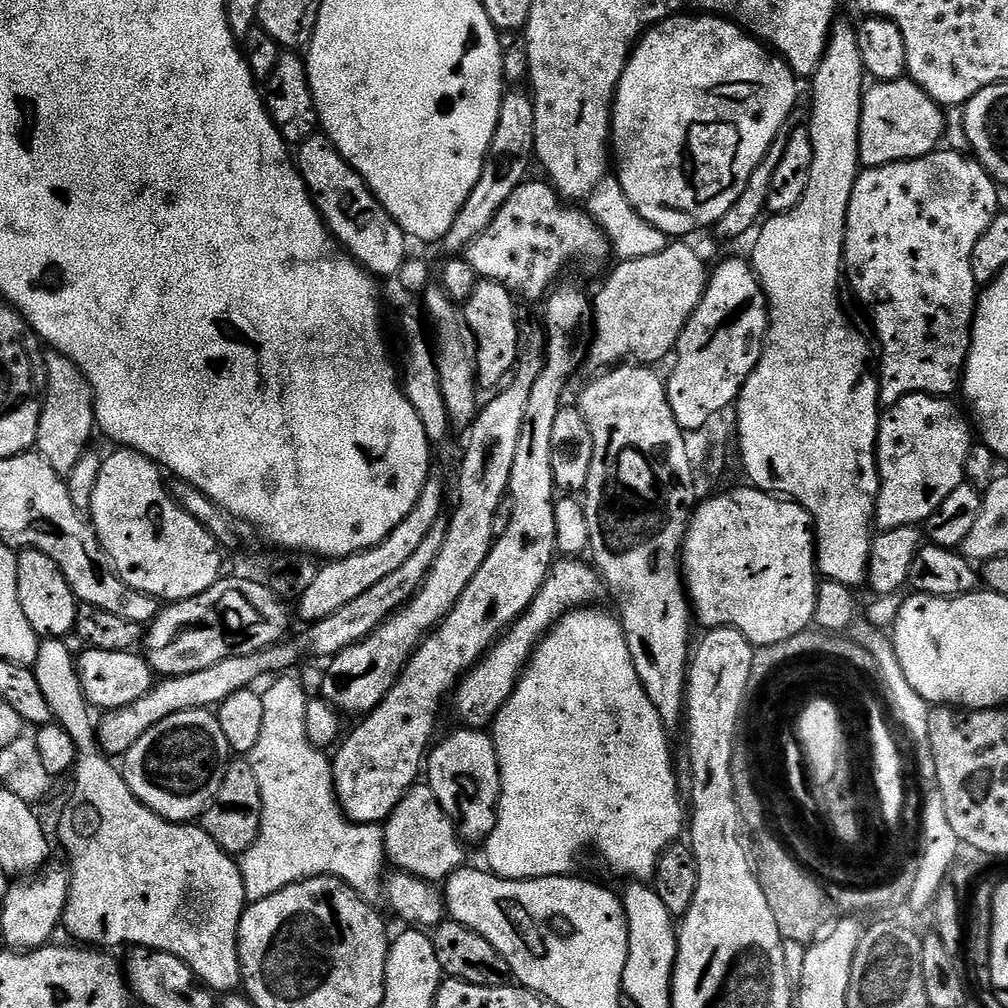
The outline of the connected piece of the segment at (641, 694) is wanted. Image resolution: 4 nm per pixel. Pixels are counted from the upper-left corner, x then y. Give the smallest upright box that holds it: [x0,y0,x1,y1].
[486,606,686,882]

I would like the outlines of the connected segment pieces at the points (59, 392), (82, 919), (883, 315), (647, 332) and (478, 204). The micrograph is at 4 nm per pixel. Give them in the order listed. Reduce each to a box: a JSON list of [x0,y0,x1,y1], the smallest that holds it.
[[35,350,97,474],[34,638,248,994],[843,150,1001,406],[588,242,710,370],[442,90,536,254]]

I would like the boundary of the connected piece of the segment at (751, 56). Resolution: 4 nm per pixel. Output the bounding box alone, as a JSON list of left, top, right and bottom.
[610,14,800,238]

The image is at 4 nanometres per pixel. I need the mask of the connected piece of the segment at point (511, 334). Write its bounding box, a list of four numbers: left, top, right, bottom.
[463,279,522,390]

